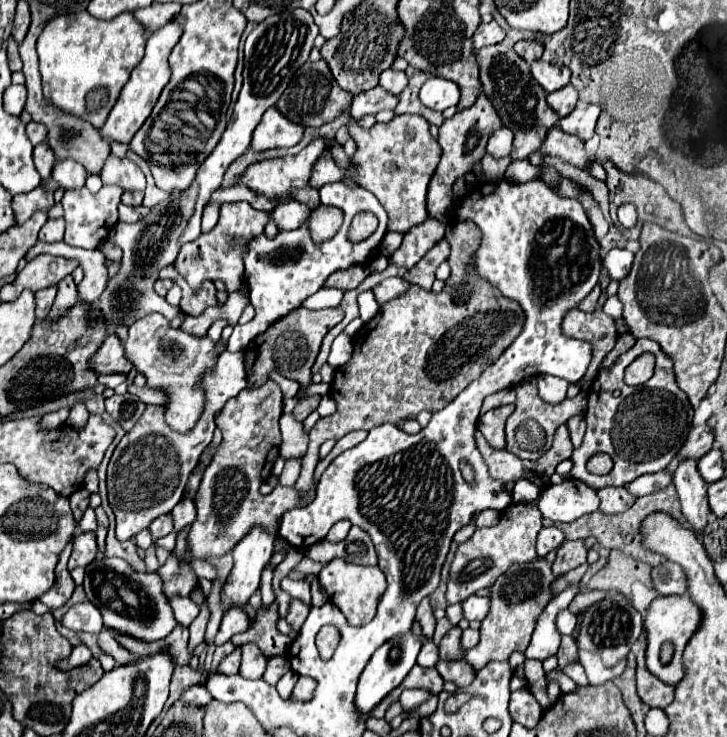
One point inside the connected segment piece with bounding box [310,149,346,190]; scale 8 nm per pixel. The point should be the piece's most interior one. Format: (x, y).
(325, 170)

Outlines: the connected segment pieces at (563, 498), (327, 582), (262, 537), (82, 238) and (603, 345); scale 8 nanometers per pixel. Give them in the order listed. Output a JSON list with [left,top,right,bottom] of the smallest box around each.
[[536,478,598,522],[318,558,386,626],[222,526,276,610],[62,186,124,248],[562,308,618,382]]

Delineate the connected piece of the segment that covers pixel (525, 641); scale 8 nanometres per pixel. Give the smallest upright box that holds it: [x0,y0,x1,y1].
[464,558,558,672]

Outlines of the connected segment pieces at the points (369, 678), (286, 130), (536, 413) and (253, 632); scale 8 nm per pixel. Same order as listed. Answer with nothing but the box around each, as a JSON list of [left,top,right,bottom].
[[356,630,422,714],[250,108,304,152],[506,378,588,460],[232,602,292,658]]

